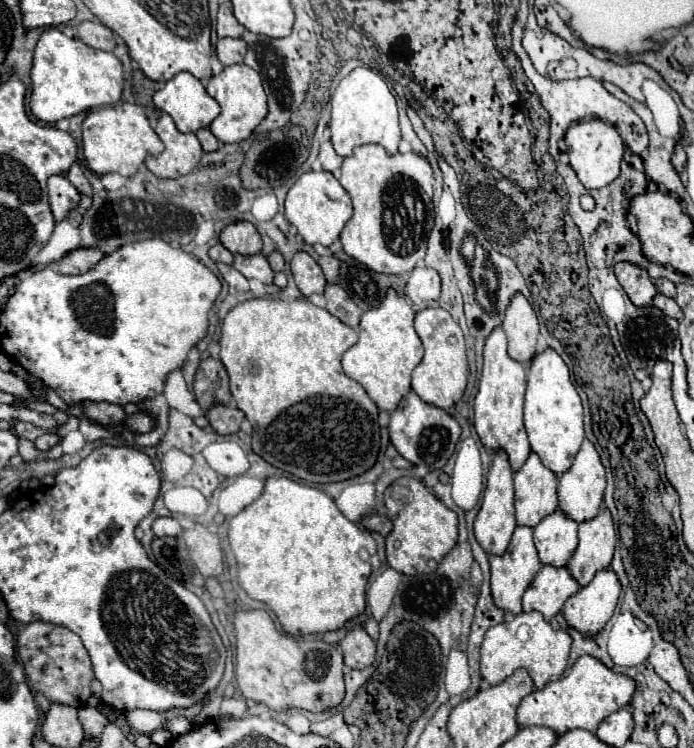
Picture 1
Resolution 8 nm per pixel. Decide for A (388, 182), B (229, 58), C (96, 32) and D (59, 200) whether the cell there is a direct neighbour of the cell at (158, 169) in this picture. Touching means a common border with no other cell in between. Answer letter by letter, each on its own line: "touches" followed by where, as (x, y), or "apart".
A: apart
B: apart
C: apart
D: apart

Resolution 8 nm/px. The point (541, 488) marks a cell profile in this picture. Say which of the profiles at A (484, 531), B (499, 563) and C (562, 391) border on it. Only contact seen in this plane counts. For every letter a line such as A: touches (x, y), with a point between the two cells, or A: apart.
A: touches (513, 499)
B: touches (525, 525)
C: touches (544, 464)

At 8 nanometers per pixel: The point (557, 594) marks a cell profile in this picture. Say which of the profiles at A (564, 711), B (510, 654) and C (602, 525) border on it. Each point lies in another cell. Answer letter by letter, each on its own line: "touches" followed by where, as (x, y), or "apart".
A: apart
B: touches (537, 611)
C: touches (572, 576)

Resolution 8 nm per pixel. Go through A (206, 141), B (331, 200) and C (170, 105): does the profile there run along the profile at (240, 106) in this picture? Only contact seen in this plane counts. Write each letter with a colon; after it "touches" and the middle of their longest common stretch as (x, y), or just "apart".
A: touches (213, 135)
B: apart
C: touches (216, 103)

